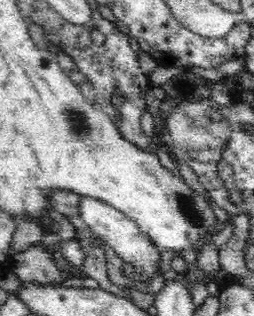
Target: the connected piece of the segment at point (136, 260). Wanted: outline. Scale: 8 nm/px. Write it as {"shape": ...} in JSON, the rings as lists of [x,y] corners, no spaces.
{"shape":[[[80,196],[79,211],[80,216],[94,235],[103,237],[106,245],[115,250],[125,264],[133,265],[136,271],[135,274],[144,273],[151,276],[151,274],[156,272],[156,265],[162,258],[161,251],[153,244],[150,237],[140,230],[136,221],[133,221],[128,215],[113,206],[107,205],[100,199],[89,196]]]}

